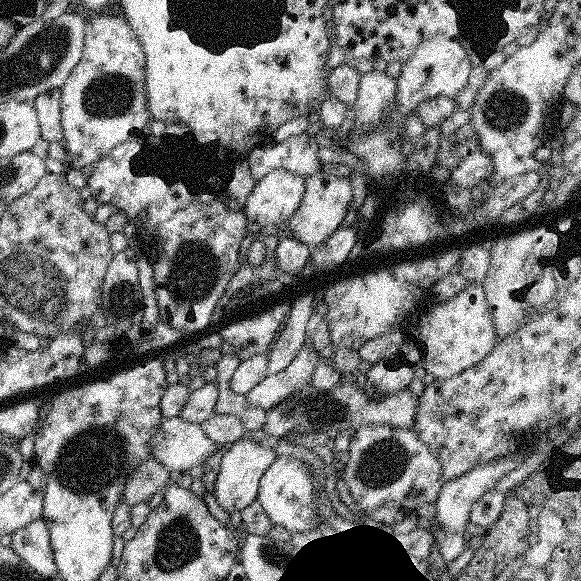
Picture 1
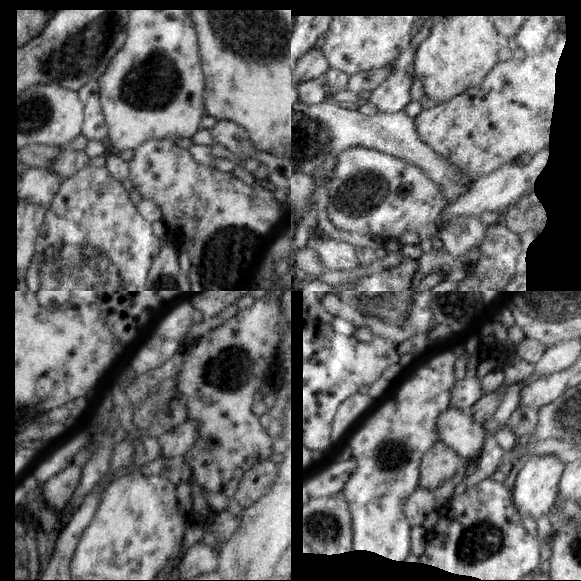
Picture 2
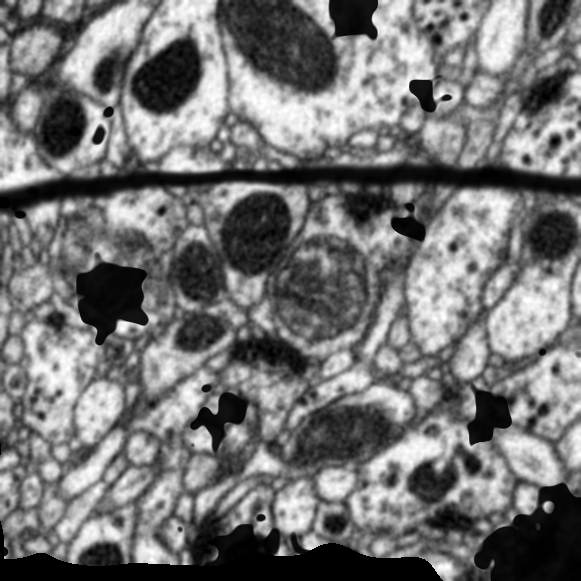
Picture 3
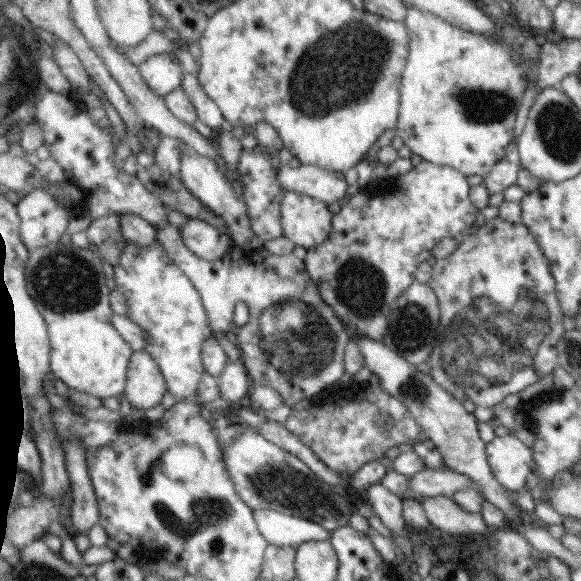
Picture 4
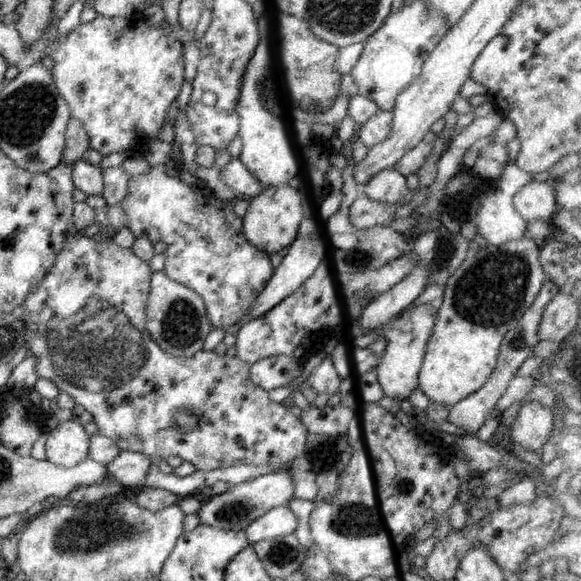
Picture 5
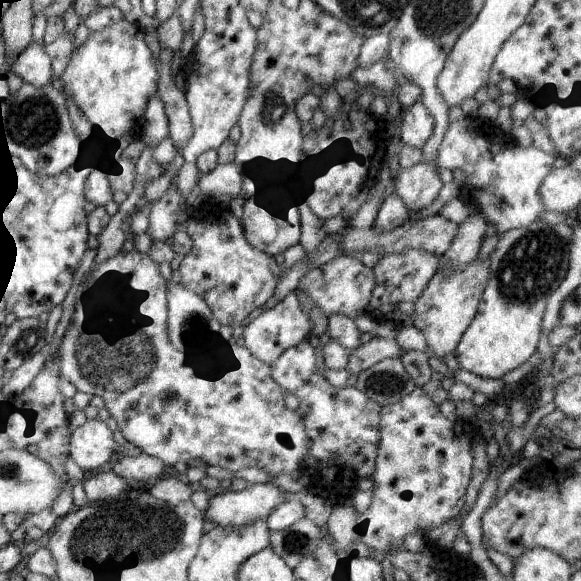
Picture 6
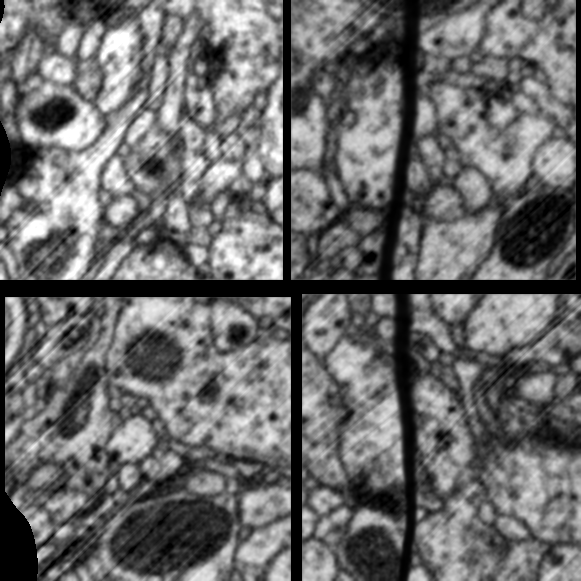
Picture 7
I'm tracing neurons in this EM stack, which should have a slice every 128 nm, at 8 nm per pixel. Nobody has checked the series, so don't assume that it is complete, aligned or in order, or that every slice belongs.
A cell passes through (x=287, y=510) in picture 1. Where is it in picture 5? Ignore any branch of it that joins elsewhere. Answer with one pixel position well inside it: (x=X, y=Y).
(x=279, y=521)

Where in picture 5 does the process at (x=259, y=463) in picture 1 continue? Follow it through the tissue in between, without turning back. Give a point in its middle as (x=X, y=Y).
(x=245, y=579)

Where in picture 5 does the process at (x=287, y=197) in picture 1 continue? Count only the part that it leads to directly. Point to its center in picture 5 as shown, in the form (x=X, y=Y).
(x=273, y=218)

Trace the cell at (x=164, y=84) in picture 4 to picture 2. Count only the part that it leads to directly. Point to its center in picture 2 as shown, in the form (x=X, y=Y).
(x=151, y=352)

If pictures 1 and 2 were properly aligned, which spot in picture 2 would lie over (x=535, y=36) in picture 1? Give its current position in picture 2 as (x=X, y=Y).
(x=264, y=291)

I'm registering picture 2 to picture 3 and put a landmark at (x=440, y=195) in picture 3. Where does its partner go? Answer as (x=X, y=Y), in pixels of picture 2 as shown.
(x=100, y=494)

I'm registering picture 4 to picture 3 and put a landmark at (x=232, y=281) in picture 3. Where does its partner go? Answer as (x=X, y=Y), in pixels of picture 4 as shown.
(x=383, y=334)

